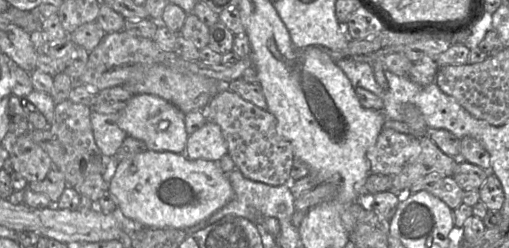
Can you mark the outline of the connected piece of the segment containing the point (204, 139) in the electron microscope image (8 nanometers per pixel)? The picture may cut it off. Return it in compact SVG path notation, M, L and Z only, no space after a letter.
M207 121L201 128L188 135L186 157L190 160L218 162L228 154L227 142L216 123Z

